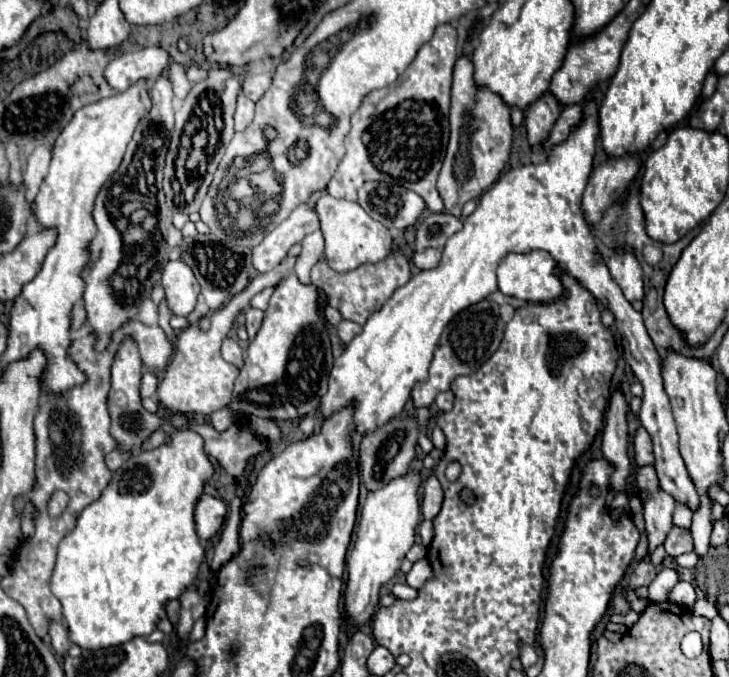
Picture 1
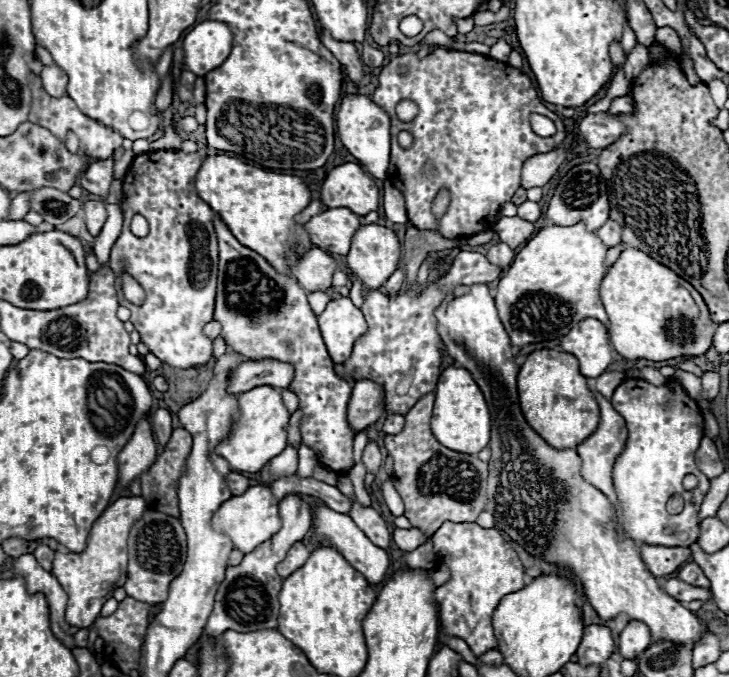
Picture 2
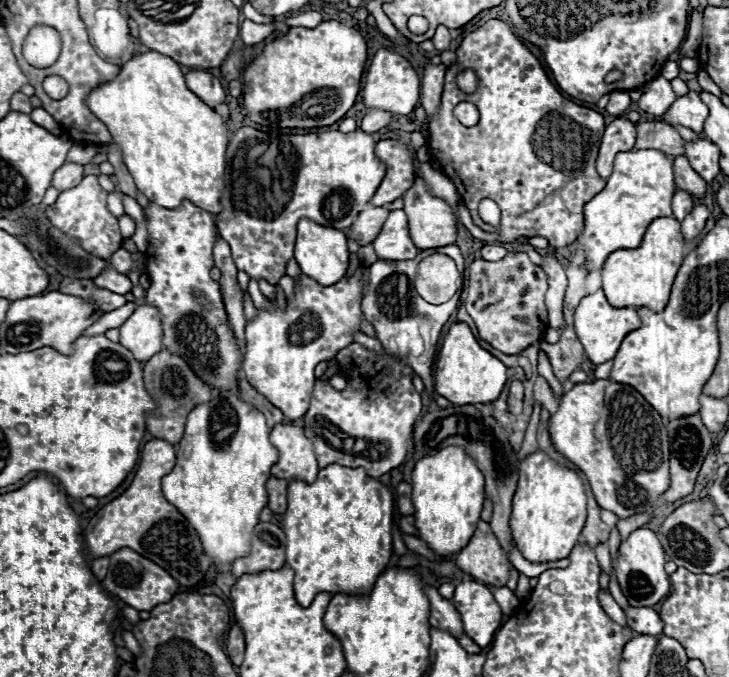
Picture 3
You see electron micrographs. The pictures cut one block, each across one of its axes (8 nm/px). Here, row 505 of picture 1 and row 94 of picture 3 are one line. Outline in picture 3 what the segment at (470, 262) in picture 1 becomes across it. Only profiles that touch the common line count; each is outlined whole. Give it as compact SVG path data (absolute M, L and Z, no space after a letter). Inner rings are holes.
M688 90L688 94L678 96L674 104L668 108L668 112L664 114L664 122L668 122L670 126L676 126L676 124L686 126L696 134L700 134L706 116L708 116L708 108L700 100L698 92Z

